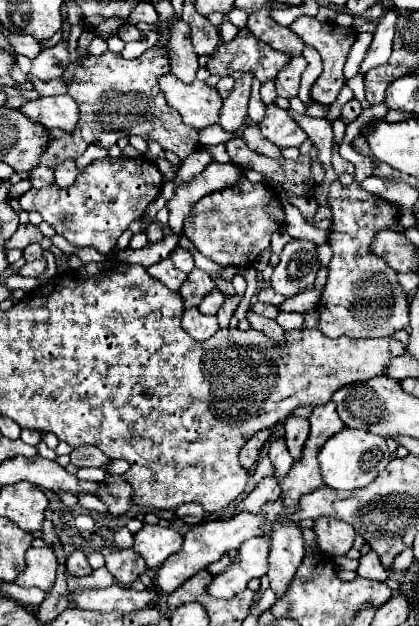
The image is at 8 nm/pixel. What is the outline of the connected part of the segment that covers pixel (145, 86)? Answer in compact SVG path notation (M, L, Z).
M149 48L135 60L125 60L121 54L107 50L101 56L87 56L79 66L73 64L71 70L63 74L63 78L69 84L69 96L79 104L79 126L75 128L73 136L63 134L61 130L51 132L51 146L47 148L47 154L43 154L39 166L31 170L31 184L35 188L49 186L53 182L53 170L59 162L81 156L89 144L111 148L121 136L129 138L135 134L145 140L155 140L163 150L175 152L181 160L195 152L199 146L197 130L187 126L181 114L177 114L177 110L167 104L163 90L157 84L157 78L169 72L171 58L167 48Z

